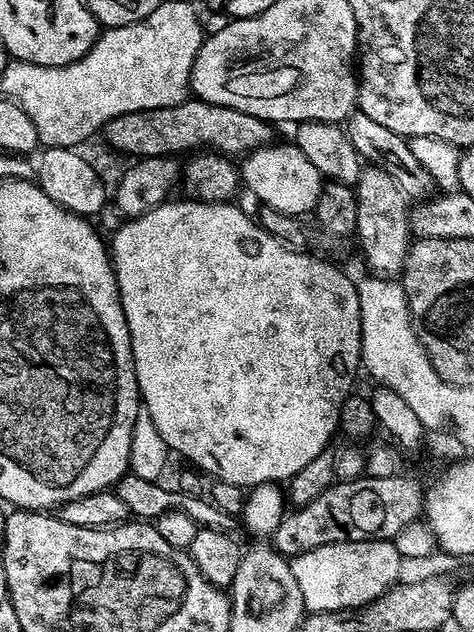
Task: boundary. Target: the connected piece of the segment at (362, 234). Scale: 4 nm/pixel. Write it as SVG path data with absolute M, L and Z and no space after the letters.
M371 164L361 168L360 178L354 188L358 207L355 236L360 237L364 261L377 277L399 278L410 244L409 198L391 173Z

